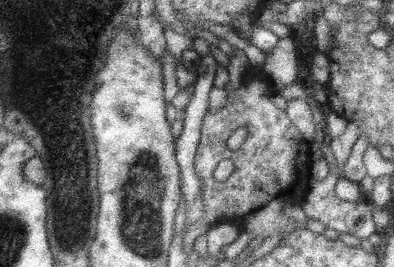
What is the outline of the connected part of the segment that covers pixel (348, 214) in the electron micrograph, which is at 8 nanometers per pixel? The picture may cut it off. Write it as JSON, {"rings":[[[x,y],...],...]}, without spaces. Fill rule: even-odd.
{"rings":[[[330,168],[330,171],[330,176],[326,177],[324,181],[310,181],[308,183],[304,201],[300,202],[302,209],[309,219],[321,221],[328,229],[334,229],[334,231],[339,233],[355,235],[360,240],[368,239],[372,233],[378,232],[372,219],[372,206],[363,201],[342,201],[342,199],[336,197],[334,189],[336,189],[336,183],[342,177],[342,174],[336,168]]]}

